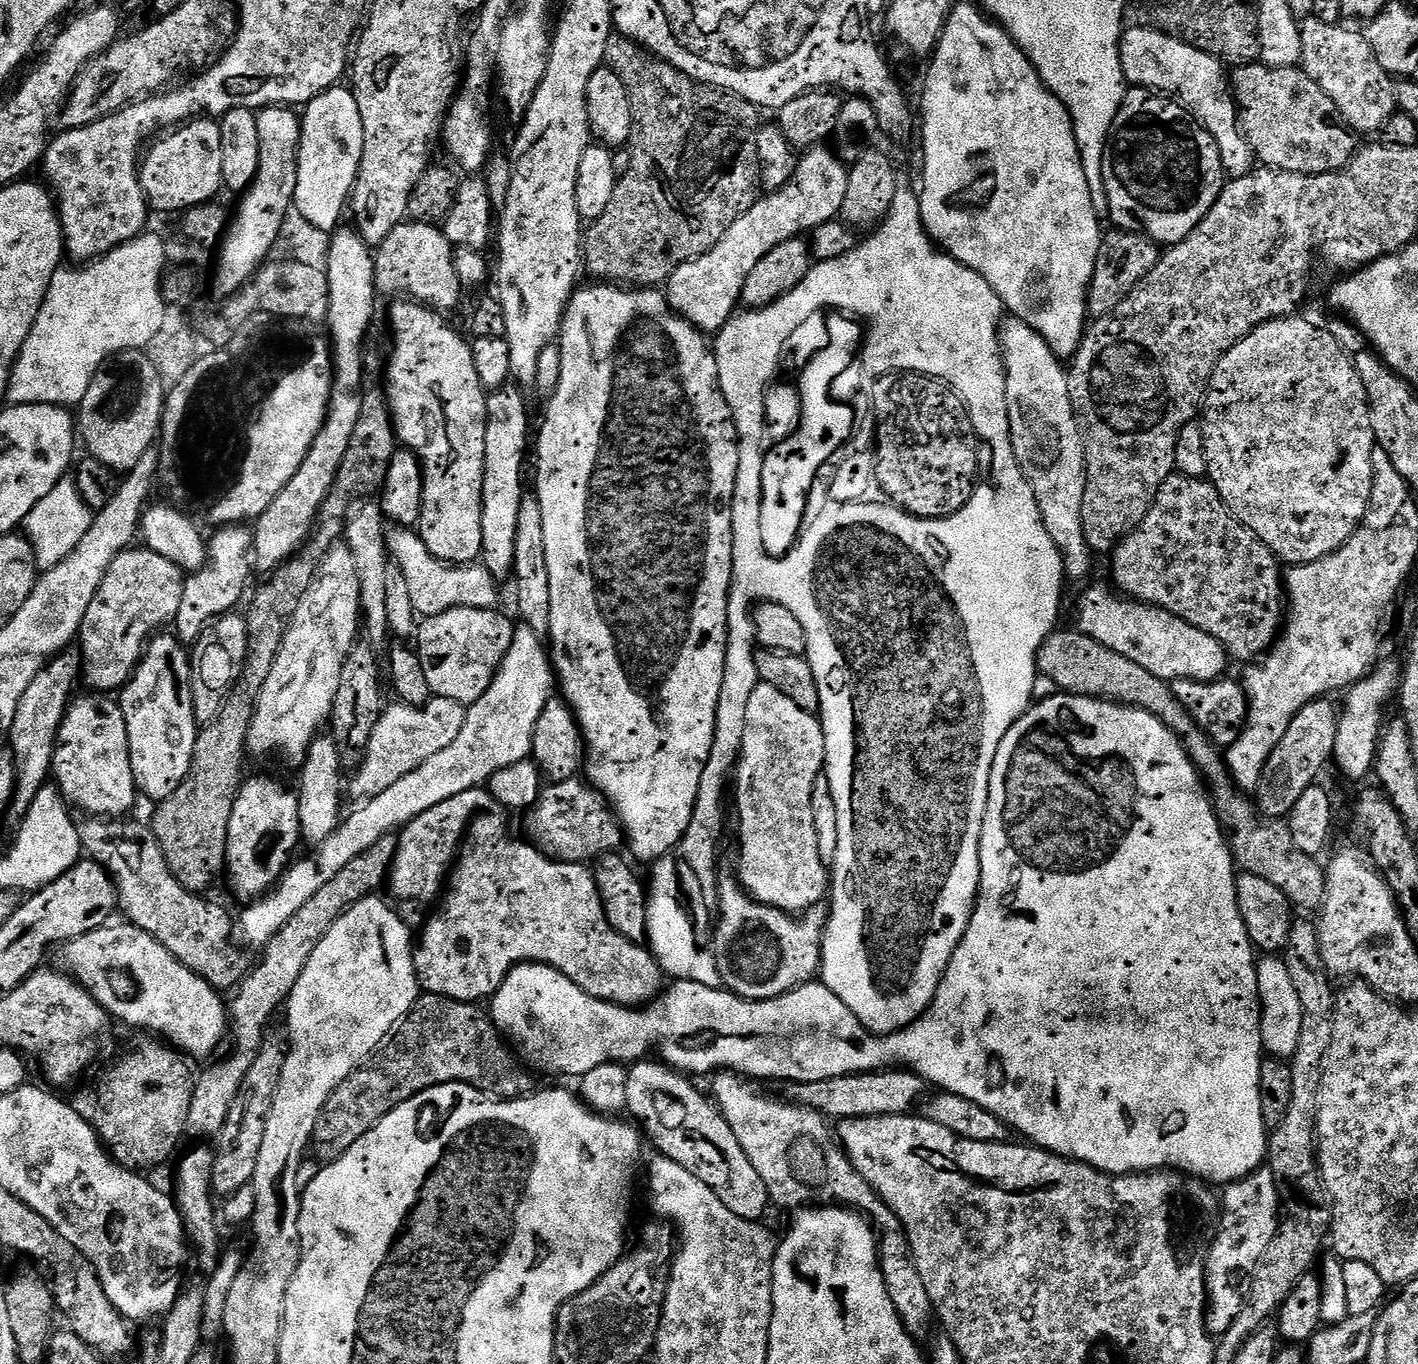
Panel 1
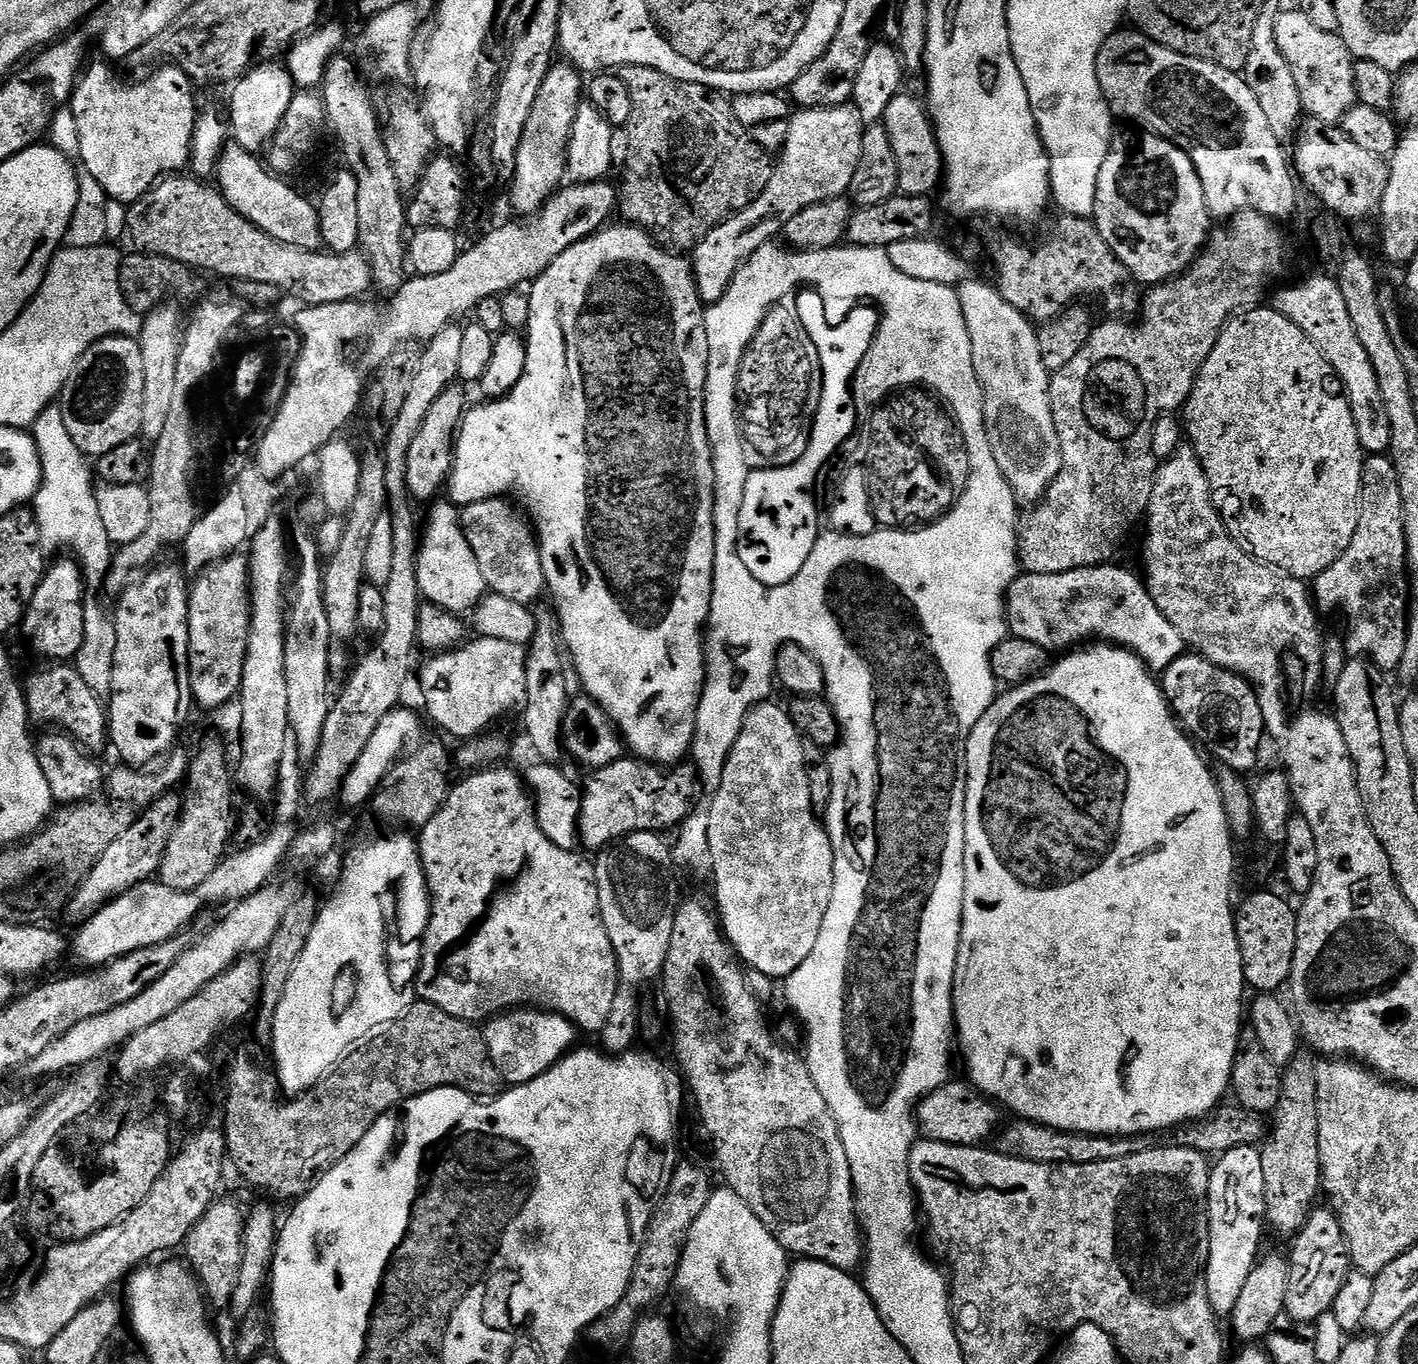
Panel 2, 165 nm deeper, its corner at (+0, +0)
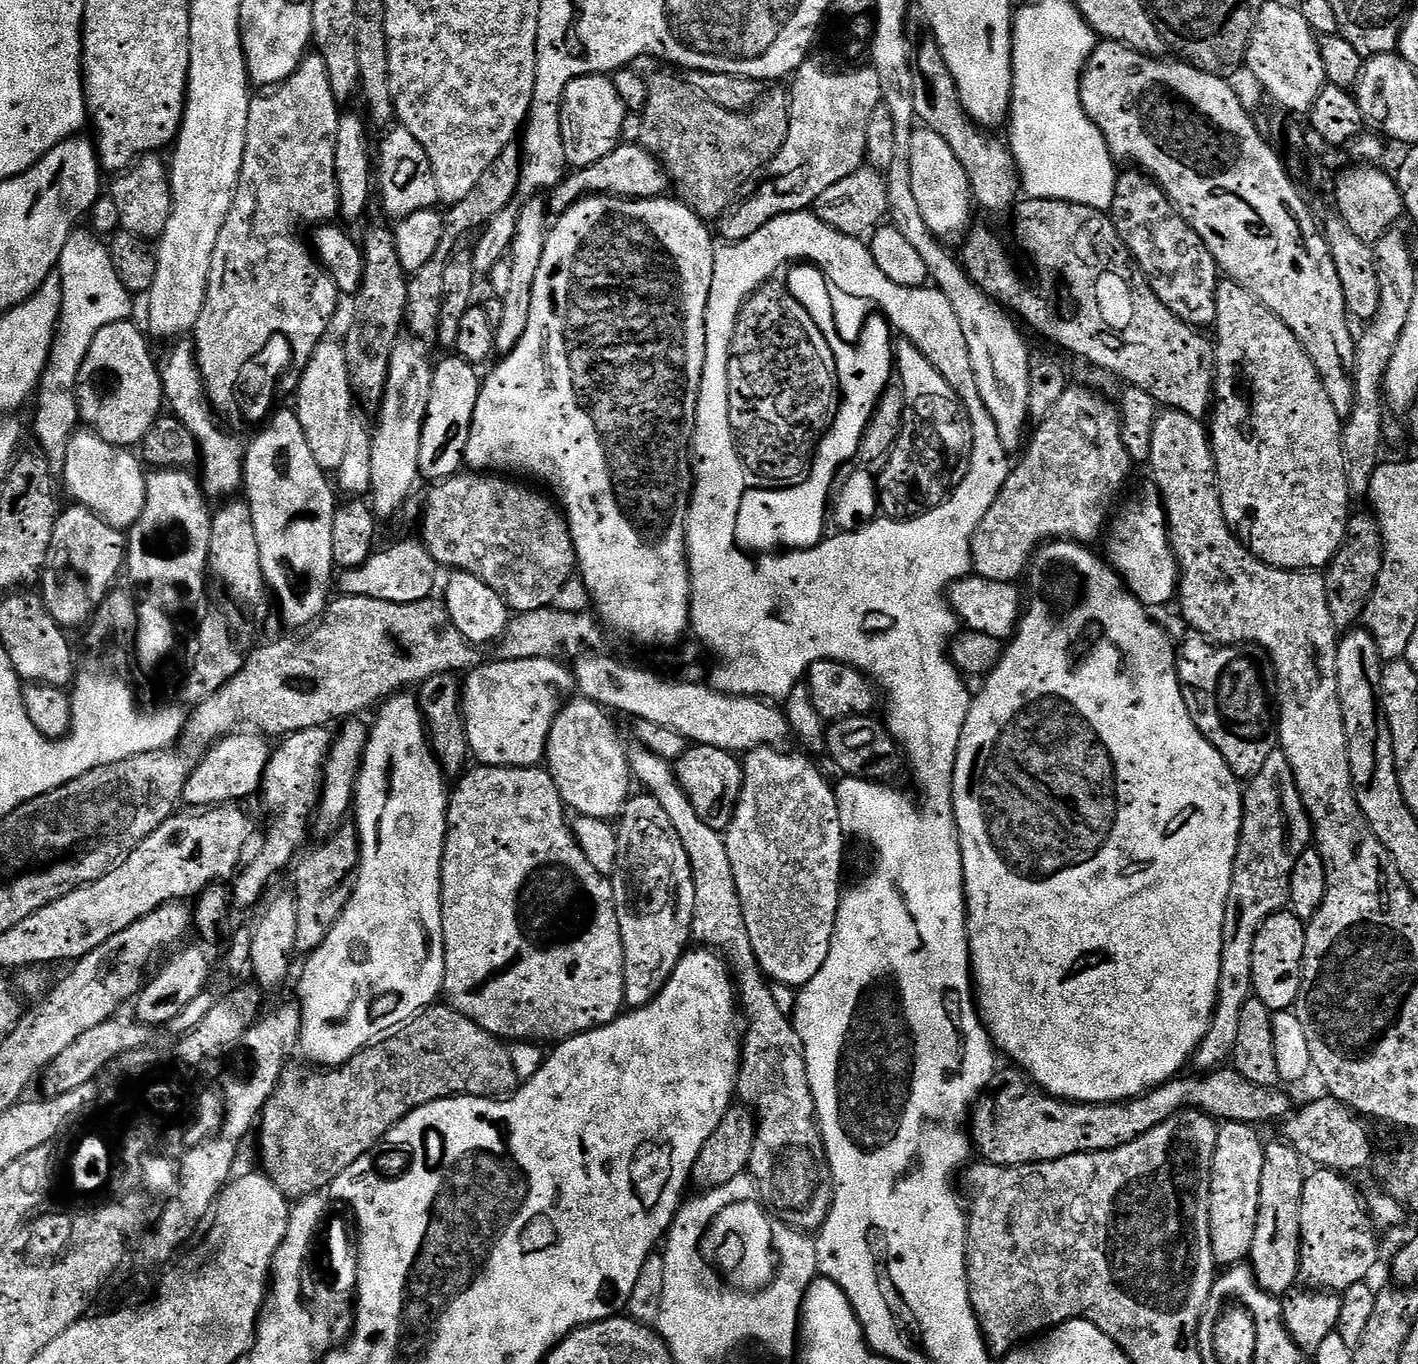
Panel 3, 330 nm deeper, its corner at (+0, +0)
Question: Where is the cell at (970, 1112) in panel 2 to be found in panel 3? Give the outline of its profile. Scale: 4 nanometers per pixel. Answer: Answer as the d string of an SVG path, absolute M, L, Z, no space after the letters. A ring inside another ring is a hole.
M1221 1066L1207 1074L1200 1074L1200 1077L1181 1075L1175 1080L1166 1081L1159 1088L1152 1089L1137 1100L1126 1100L1122 1104L1073 1104L1071 1100L1060 1100L1045 1092L1043 1088L1039 1088L1027 1072L1012 1071L1016 1072L997 1071L992 1077L992 1083L988 1085L984 1095L976 1101L970 1113L970 1139L978 1156L980 1152L979 1159L1007 1168L1054 1162L1087 1152L1109 1152L1134 1142L1142 1134L1154 1130L1154 1126L1166 1122L1179 1112L1195 1110L1205 1112L1217 1122L1261 1126L1260 1124L1268 1124L1271 1120L1283 1121L1294 1108L1291 1098L1286 1093L1280 1092L1279 1087L1267 1088L1258 1086L1258 1082L1249 1082L1232 1066Z

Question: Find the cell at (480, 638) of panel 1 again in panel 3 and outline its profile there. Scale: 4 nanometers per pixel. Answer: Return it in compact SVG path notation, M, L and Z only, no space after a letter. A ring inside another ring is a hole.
M556 658L497 659L496 664L481 663L462 680L462 707L468 750L481 765L490 768L535 768L545 759L548 735L554 720L574 692L574 676Z

